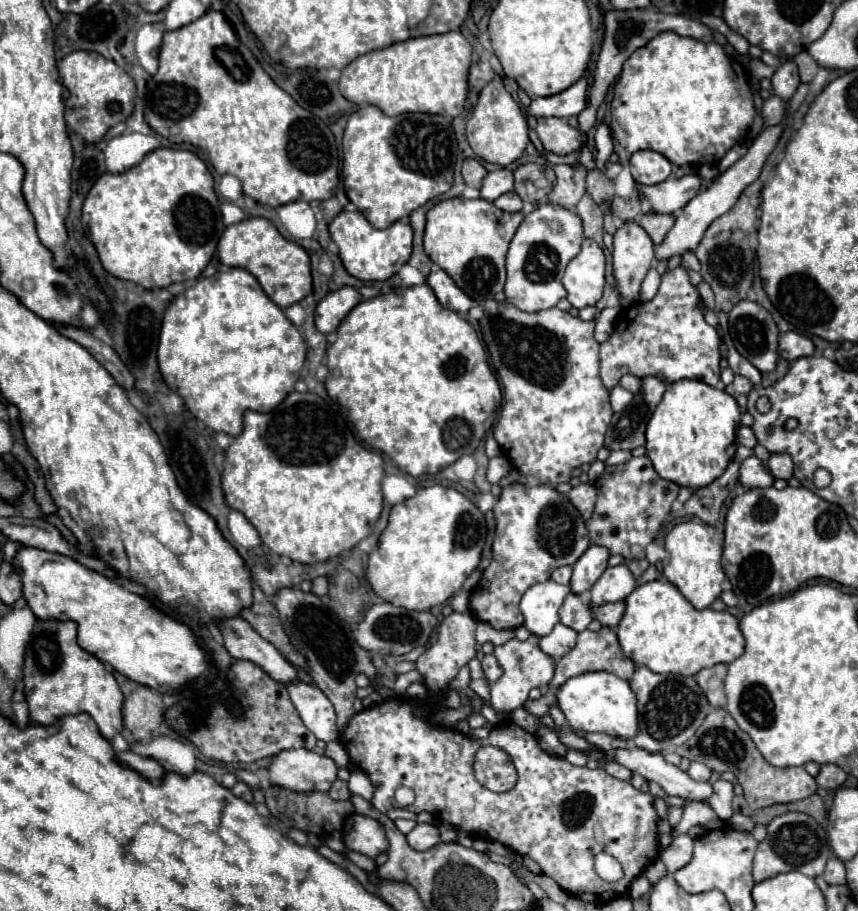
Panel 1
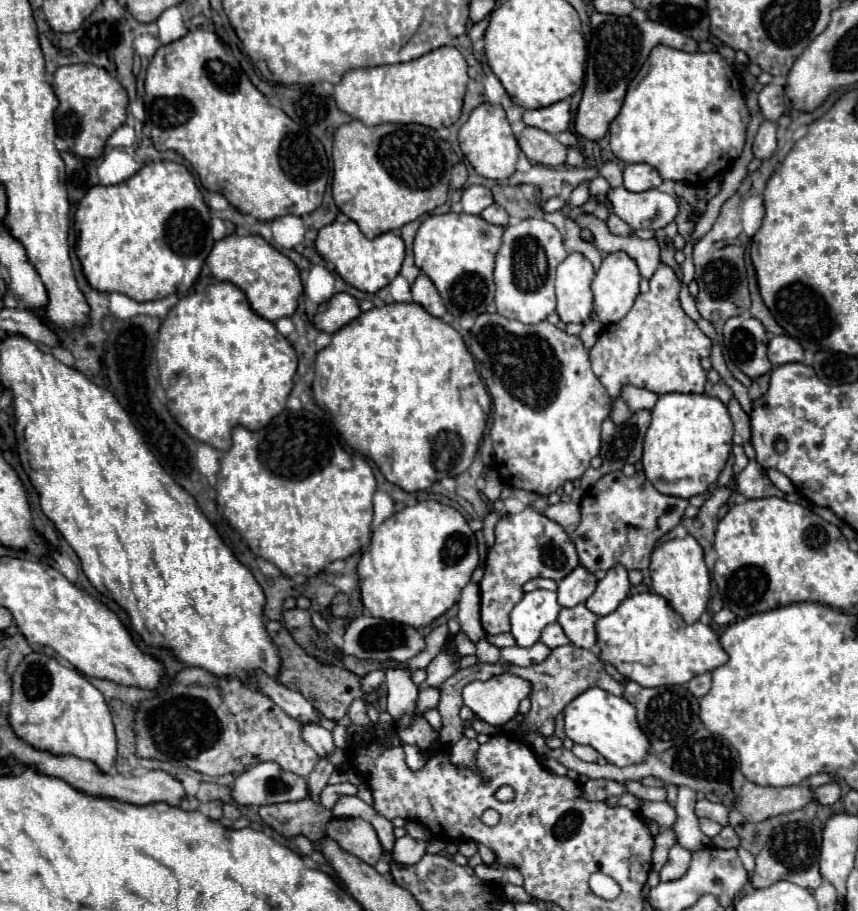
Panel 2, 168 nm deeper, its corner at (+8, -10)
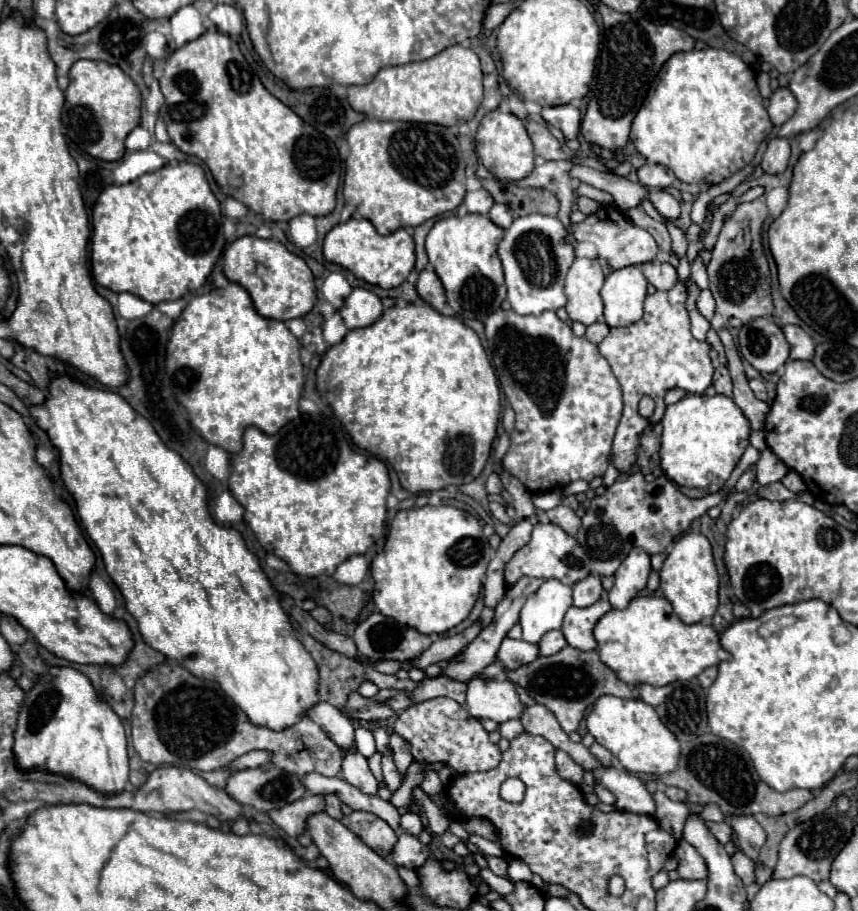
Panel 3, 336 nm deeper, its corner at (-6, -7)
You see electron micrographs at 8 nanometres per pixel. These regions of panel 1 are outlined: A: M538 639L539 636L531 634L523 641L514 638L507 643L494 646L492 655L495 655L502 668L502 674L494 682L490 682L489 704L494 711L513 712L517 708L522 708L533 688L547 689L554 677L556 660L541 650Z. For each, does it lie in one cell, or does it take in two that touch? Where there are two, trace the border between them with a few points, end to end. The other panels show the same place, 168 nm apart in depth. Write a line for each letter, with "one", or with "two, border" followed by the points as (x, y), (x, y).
A: one

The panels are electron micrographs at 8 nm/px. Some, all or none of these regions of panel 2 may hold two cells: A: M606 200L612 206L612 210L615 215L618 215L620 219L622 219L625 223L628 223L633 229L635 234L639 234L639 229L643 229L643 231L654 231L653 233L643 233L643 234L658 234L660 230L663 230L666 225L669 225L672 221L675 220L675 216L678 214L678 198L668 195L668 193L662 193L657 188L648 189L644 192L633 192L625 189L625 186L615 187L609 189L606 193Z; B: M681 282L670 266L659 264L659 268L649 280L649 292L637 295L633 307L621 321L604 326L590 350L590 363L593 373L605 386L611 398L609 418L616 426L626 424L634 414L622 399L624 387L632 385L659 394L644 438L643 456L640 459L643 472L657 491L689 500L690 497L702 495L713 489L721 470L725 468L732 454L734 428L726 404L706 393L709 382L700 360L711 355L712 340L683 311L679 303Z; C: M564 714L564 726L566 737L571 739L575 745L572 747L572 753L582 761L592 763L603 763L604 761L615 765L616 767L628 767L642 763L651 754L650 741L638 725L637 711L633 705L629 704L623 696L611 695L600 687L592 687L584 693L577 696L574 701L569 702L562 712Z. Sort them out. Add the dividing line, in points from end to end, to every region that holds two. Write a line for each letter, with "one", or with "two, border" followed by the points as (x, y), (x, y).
A: one
B: two, border (705, 392), (664, 392), (659, 394)
C: two, border (575, 744), (592, 746), (605, 760)

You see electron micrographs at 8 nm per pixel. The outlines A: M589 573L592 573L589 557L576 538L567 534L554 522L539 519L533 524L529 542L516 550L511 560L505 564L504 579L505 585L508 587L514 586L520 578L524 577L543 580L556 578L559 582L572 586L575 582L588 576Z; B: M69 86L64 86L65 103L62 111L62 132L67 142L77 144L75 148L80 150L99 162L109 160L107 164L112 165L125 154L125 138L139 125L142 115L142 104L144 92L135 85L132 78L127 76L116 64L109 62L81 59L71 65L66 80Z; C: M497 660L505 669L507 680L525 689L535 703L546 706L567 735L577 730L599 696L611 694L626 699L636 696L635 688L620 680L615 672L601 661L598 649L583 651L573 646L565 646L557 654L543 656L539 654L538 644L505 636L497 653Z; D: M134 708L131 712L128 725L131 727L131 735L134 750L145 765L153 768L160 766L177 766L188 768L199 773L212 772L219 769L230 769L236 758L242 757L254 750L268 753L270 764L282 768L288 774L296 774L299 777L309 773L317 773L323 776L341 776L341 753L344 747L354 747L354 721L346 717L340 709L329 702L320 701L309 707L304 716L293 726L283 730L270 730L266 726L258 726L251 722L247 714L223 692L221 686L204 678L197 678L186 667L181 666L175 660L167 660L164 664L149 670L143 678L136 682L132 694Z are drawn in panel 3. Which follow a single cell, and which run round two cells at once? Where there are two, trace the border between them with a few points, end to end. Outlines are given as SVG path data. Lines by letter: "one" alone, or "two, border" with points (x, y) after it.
A: one
B: one
C: two, border (540, 655), (514, 669), (505, 669)
D: two, border (304, 715), (314, 721), (341, 747)

